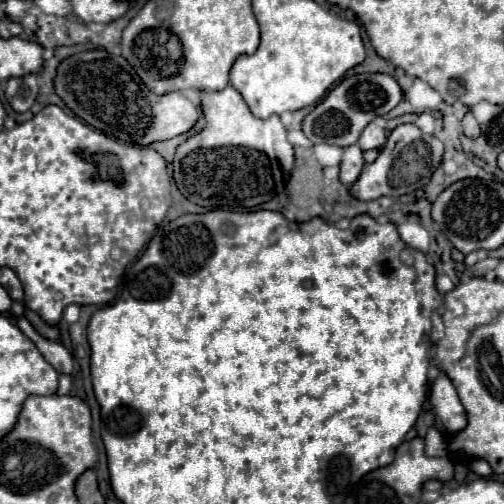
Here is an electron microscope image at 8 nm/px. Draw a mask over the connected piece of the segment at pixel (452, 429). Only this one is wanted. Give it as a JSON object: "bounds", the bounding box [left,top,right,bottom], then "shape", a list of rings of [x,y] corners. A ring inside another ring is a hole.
{"bounds":[429,372,465,434],"shape":[[[439,372],[439,376],[431,382],[429,402],[449,434],[455,434],[465,428],[465,408],[457,396],[457,390],[453,388],[453,382],[445,372]]]}

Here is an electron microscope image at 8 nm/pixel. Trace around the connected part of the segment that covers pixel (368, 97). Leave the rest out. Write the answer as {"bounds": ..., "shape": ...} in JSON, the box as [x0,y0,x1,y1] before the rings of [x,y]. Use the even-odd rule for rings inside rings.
{"bounds":[303,74,401,146],"shape":[[[355,74],[347,76],[317,104],[303,120],[303,134],[313,144],[351,146],[357,142],[363,128],[375,118],[387,114],[401,100],[401,88],[389,74]]]}

